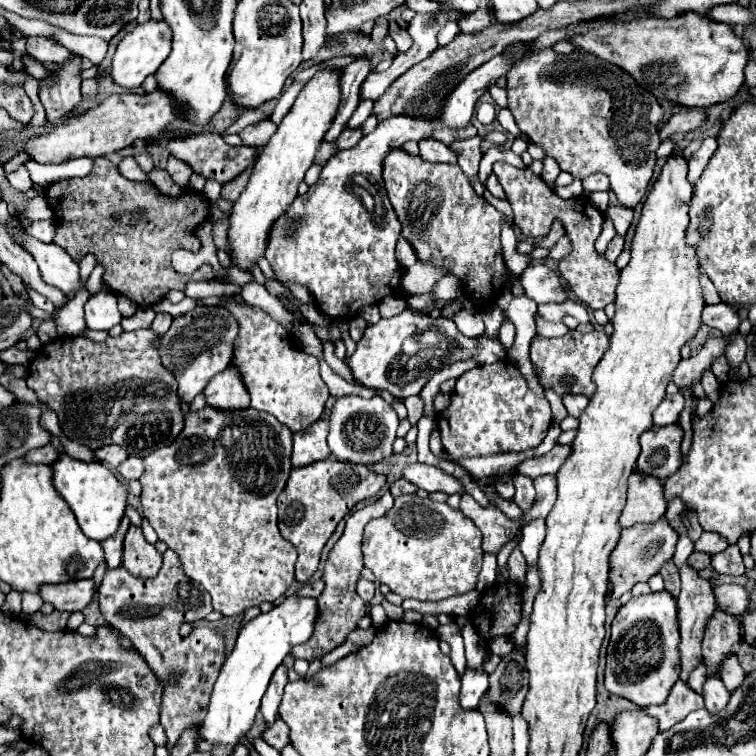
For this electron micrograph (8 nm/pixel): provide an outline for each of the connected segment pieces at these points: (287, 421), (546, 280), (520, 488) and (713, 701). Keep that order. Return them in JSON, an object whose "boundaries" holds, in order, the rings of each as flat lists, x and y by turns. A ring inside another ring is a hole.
{"boundaries":[[[232,301,222,303,222,307,230,307,232,315,236,315,240,323,232,363,236,363,242,373,242,379,252,397,252,407,258,411,268,411,282,425,290,427,290,431,302,431,320,419,330,393,320,377,318,359,314,355,298,351,292,335,262,309,236,305]],[[530,265,520,275,520,285,524,287,526,297,537,304,550,301,562,302,568,299,562,278,550,269,532,269]],[[514,473,512,479,514,479,514,487,516,487,514,503,516,503,522,511,526,511,528,507,532,507,534,497,536,497,536,493,534,493,534,481,528,479,526,475,518,475,518,473]],[[708,675,706,683,702,687,702,697,706,703,706,709,710,713,716,713,720,709,724,709,724,705,728,703,728,689,724,687,722,679,718,675]]]}

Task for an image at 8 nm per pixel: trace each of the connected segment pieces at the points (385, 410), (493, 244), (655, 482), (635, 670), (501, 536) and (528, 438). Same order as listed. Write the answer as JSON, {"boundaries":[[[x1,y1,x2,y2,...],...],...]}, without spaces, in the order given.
{"boundaries":[[[342,395,336,399,330,415,330,433,328,447,332,455,340,461,376,465,388,457,392,457,392,443,396,439,398,415,390,403,386,403,380,395,364,399,358,395]],[[390,149,384,157,382,165,384,187,388,199,402,223,402,237,406,237,420,261,432,261,434,265,444,267,448,273,456,275,464,283,464,291,472,297,480,307,490,305,502,291,504,281,504,259,502,259,502,245,500,245,500,225,502,219,508,221,506,215,496,211,486,199,478,197,472,185,468,183,464,171,458,165,448,163,430,163,424,161,420,155,410,155,404,149]],[[634,471,628,479,628,499,620,513,620,527,632,527,636,523,652,523,666,513,664,485,654,475]],[[668,591,632,597,624,603,614,621,606,657,606,689,626,697,640,707,660,705,680,679,680,629,678,603]],[[464,493,462,495,462,503,460,503,460,511,474,521,474,525,482,531,484,541,482,541,482,549,484,553,496,555,508,541,514,539,514,531,516,531,516,523,510,521,498,507,482,507,480,503,474,501,472,495]],[[506,361,494,363,492,367,476,367,458,377,448,409,442,411,442,417,436,417,444,451,452,463,460,457,496,455,538,447,550,421,550,403,544,397,536,397,528,389,522,373]]]}

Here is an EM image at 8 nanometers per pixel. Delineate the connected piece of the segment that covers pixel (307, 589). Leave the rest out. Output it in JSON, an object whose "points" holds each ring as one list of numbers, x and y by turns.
{"points":[[318,579,318,581,314,581,312,585,304,585,302,589,298,589,298,593,296,595,300,595,300,597,318,597,320,595,320,591,324,589,324,585,322,585,324,581,322,579]]}

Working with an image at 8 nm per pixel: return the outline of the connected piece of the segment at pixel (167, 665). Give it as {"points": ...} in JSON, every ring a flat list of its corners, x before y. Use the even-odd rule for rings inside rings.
{"points":[[168,549,164,553,164,563,158,575,152,579,134,577,124,567,106,569,98,589,98,597,100,611,106,621,132,641,132,645,144,655,144,659,148,661,152,671,160,675,160,679,180,675,178,685,168,685,168,691,164,691,160,717,160,725,166,729,168,735,168,749,172,749,172,743,176,743,184,727,200,725,200,719,204,719,202,711,208,705,212,683,216,681,216,675,226,659,224,653,216,653,216,649,208,649,206,645,198,645,194,641,184,641,184,637,180,637,178,633,184,621,198,621,212,613,210,595,208,591,204,591,204,587,200,587,200,583,184,573,180,557]]}

